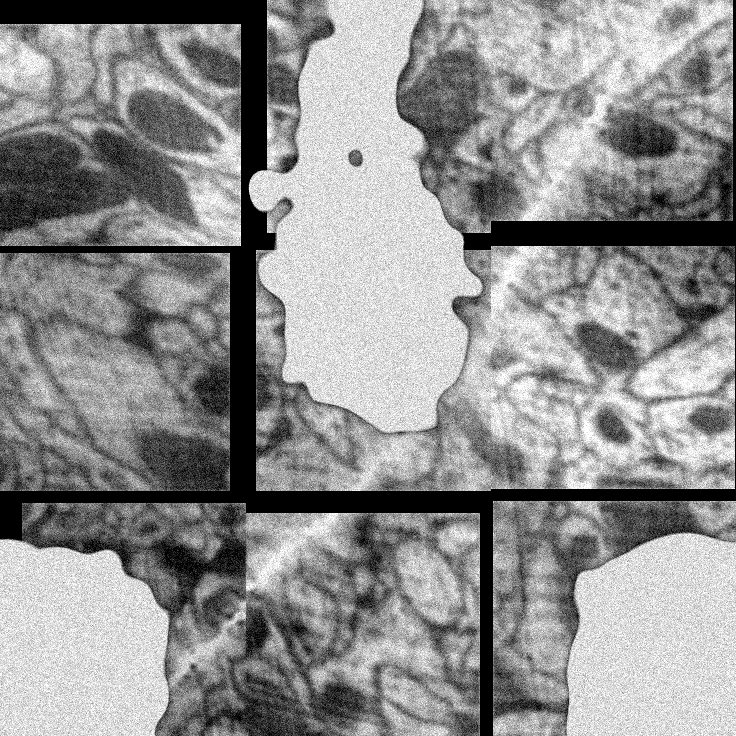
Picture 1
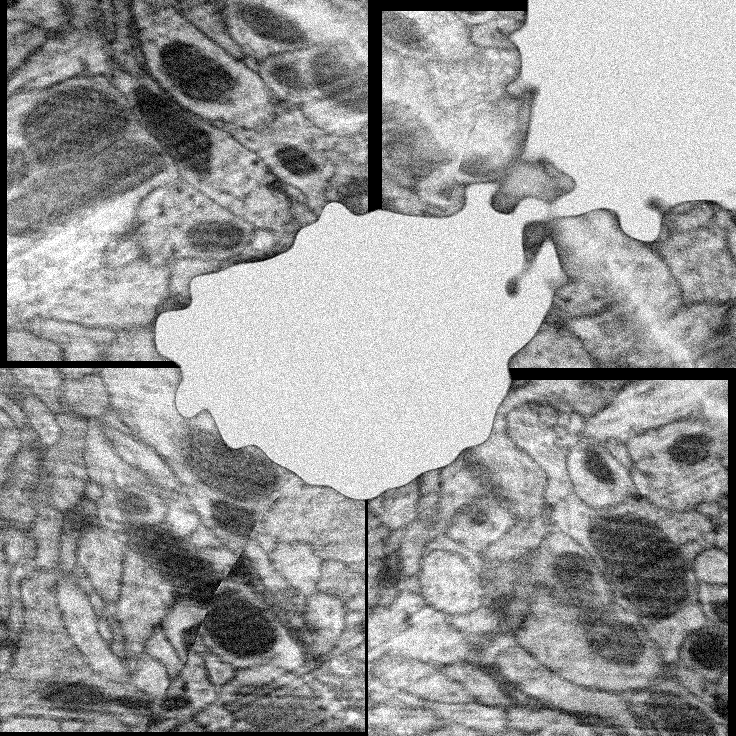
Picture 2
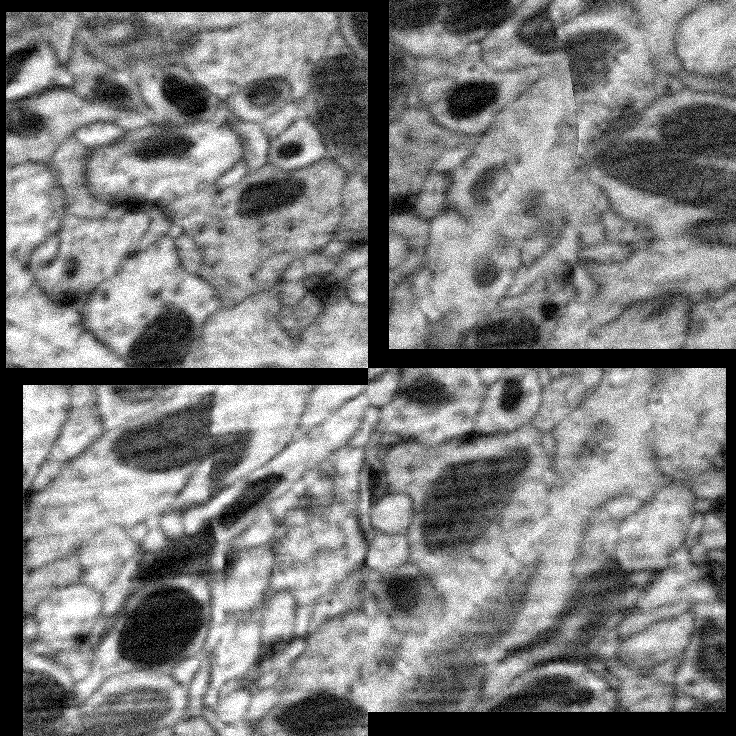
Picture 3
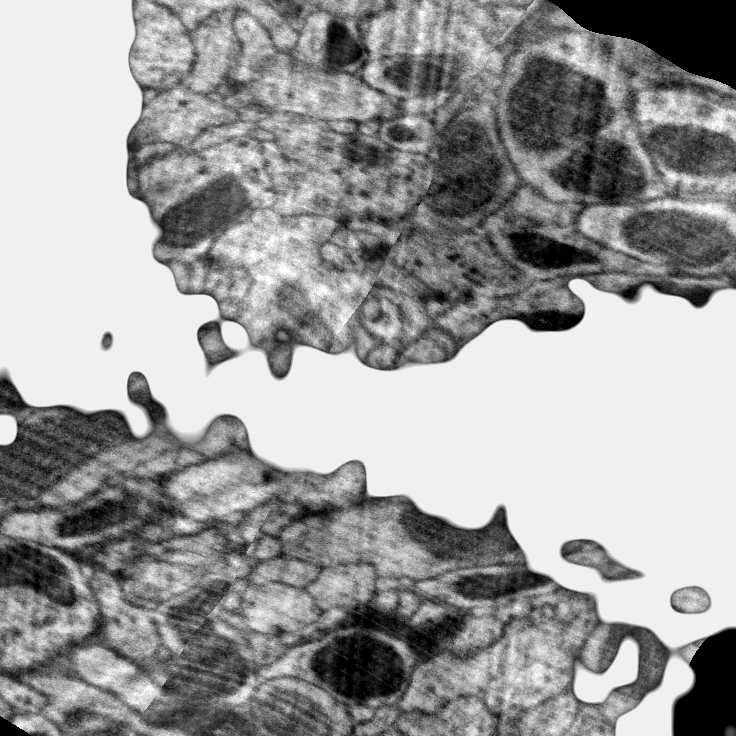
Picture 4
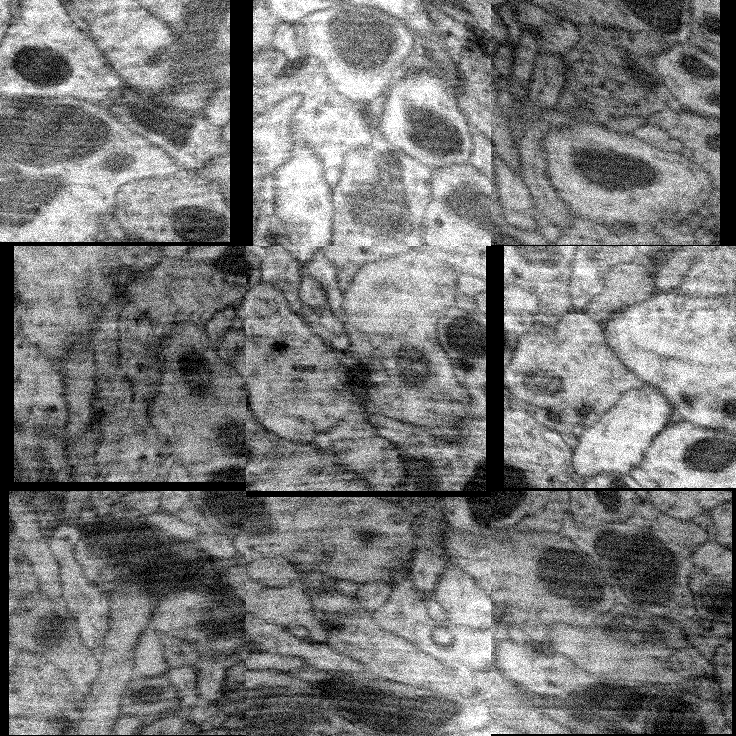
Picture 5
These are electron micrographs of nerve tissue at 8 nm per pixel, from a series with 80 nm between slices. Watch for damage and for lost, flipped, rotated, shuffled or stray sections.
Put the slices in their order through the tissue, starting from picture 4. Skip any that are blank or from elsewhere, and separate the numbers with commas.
4, 3, 1, 2, 5

